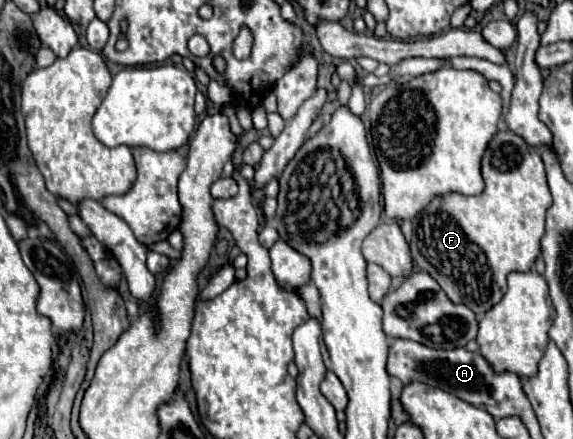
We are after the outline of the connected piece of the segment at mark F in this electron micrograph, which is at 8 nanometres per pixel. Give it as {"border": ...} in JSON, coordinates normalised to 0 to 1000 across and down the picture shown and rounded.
{"border":[[[888,294],[864,303],[864,312],[853,321],[853,335],[839,362],[839,394],[846,412],[843,440],[822,449],[787,440],[752,453],[752,462],[731,490],[724,490],[724,499],[717,499],[721,540],[714,554],[728,604],[770,649],[780,677],[794,690],[815,695],[836,722],[878,677],[885,658],[885,622],[923,617],[930,608],[944,576],[941,549],[951,522],[951,481],[962,467],[962,440],[951,412],[951,385],[941,344]]]}

